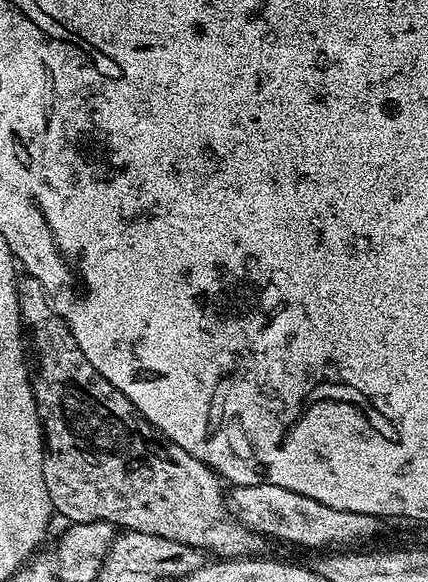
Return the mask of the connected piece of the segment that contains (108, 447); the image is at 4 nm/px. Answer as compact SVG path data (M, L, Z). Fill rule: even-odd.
M23 273L17 281L16 296L18 297L18 307L22 313L24 338L28 343L30 387L34 393L38 419L42 421L42 433L44 435L44 453L42 455L44 488L48 488L51 507L57 513L59 510L66 517L65 521L67 523L110 522L113 526L122 530L148 532L148 536L164 536L164 540L176 540L176 544L188 544L188 548L196 548L202 551L203 554L213 556L218 560L223 558L253 558L265 555L267 553L267 539L263 535L257 534L256 531L249 530L247 526L243 526L234 517L228 505L227 491L225 489L222 491L222 486L224 487L223 479L215 474L210 467L205 466L200 460L196 460L196 456L184 452L184 448L180 448L176 443L167 442L159 437L154 427L136 413L133 404L128 400L128 396L124 396L124 392L120 392L112 384L108 384L108 380L104 380L104 376L100 376L100 372L96 372L96 368L92 368L92 364L88 364L88 356L84 356L84 352L80 352L80 344L76 344L68 324L54 311L54 305L46 297L40 280L36 280L31 274Z

